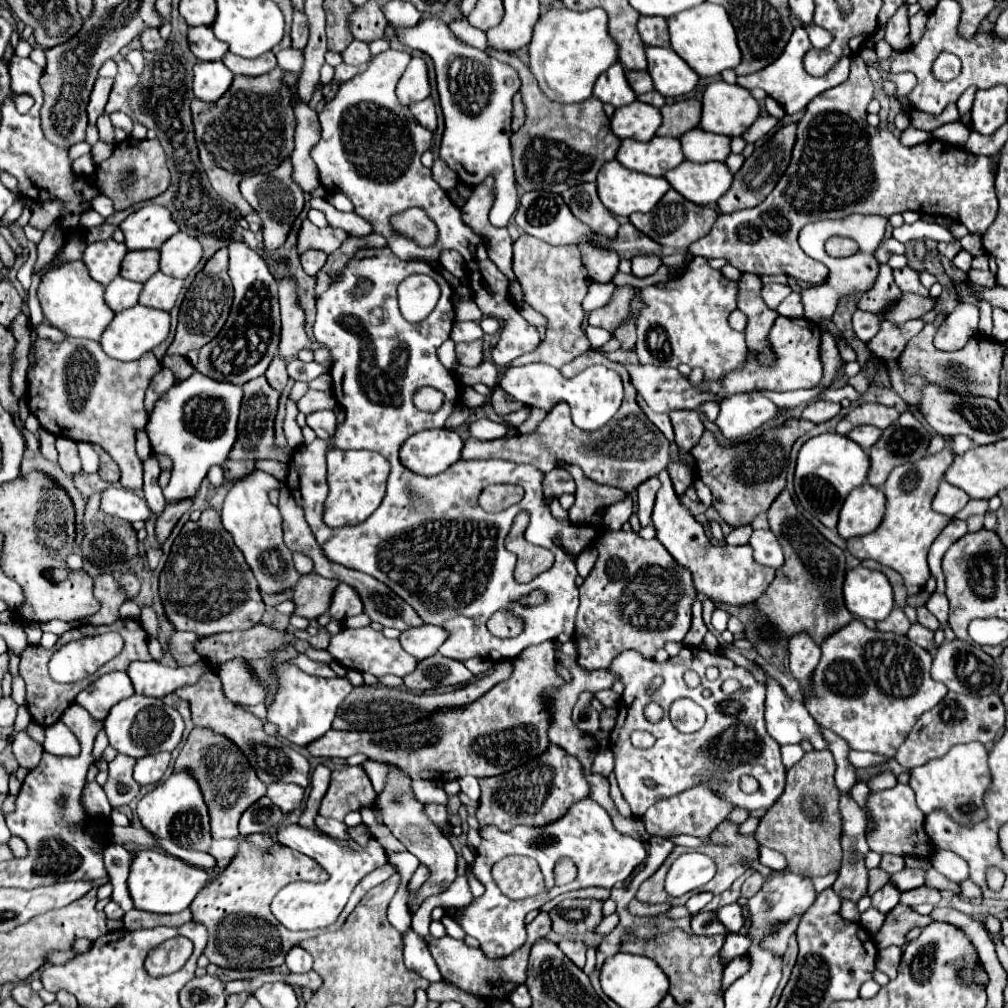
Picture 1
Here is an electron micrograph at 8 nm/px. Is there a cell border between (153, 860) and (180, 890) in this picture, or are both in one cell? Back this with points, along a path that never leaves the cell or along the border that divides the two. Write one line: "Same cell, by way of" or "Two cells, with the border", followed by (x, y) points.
Same cell, by way of (168, 871)

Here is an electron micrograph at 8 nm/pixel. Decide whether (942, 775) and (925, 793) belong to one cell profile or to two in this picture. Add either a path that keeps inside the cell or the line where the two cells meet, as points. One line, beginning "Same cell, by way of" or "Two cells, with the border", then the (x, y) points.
Same cell, by way of (933, 782)

